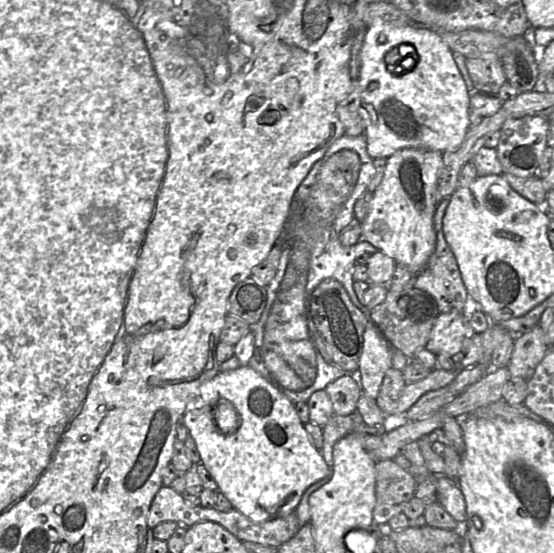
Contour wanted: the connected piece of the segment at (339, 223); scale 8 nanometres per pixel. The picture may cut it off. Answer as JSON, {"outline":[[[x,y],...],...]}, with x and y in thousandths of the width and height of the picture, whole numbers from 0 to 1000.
{"outline":[[[657,242],[646,248],[619,244],[565,298],[531,353],[532,363],[545,369],[545,389],[540,391],[529,439],[554,439],[549,454],[556,454],[560,472],[552,514],[554,555],[565,524],[583,506],[601,503],[621,517],[641,553],[668,568],[653,548],[648,550],[637,517],[637,490],[646,465],[673,459],[682,450],[666,438],[652,434],[635,445],[621,445],[612,427],[641,394],[641,367],[664,344],[675,316],[673,291],[662,275],[662,251]]]}

